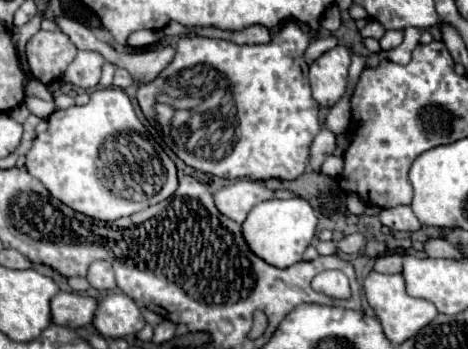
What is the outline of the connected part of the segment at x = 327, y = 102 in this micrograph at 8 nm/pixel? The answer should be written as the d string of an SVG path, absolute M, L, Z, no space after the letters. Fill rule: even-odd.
M337 45L313 61L309 69L309 85L315 101L321 107L333 107L347 89L351 53L347 47Z

